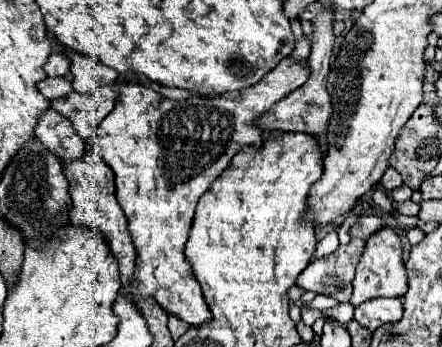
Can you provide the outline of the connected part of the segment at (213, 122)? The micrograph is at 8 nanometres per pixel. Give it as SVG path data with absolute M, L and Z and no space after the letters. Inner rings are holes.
M290 57L282 59L260 83L246 87L242 91L228 91L220 97L200 97L194 95L184 101L172 101L162 97L160 93L144 87L134 79L134 73L126 73L114 81L112 89L118 93L114 109L108 117L94 129L94 135L88 141L88 149L100 155L106 165L114 171L116 177L116 199L122 205L128 217L128 231L138 251L134 283L120 293L138 293L152 295L168 315L176 315L190 325L202 325L202 321L210 319L210 311L204 303L204 295L200 283L184 255L184 243L188 239L188 231L192 227L196 203L200 195L208 191L212 181L216 181L232 163L232 157L240 153L244 147L260 149L264 141L264 129L258 127L258 119L266 115L272 105L284 99L294 89L302 87L310 77L310 69L292 61Z

